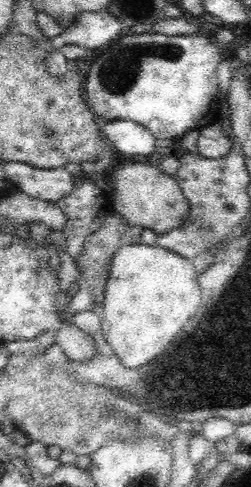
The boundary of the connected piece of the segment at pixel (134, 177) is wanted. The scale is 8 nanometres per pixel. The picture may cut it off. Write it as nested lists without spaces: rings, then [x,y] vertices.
[[[114,162],[114,166],[110,168],[113,210],[129,225],[150,228],[158,235],[163,235],[164,232],[179,227],[187,219],[189,202],[175,177],[167,175],[156,166],[140,162]]]

